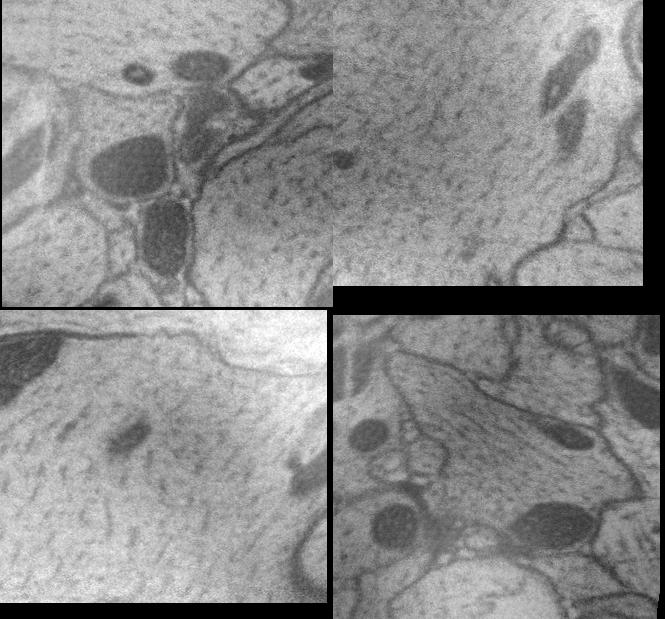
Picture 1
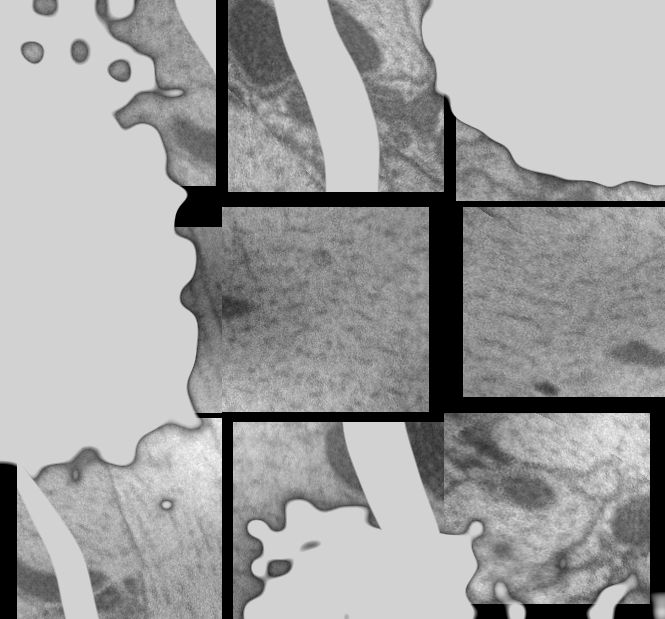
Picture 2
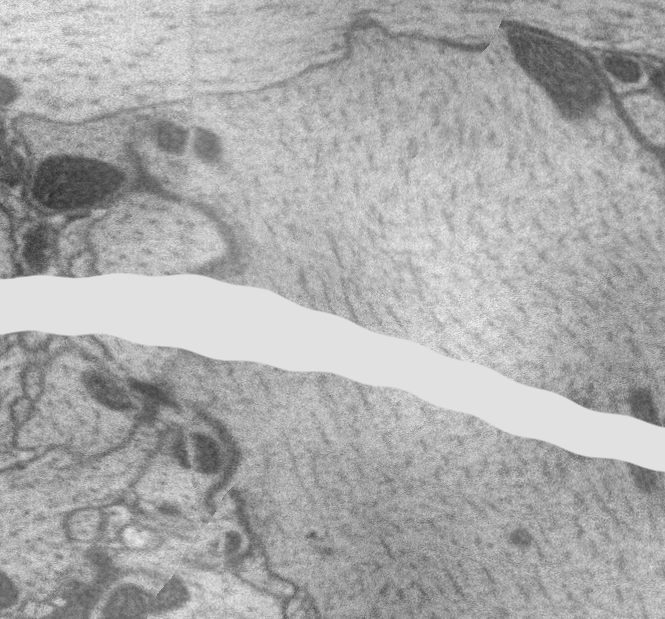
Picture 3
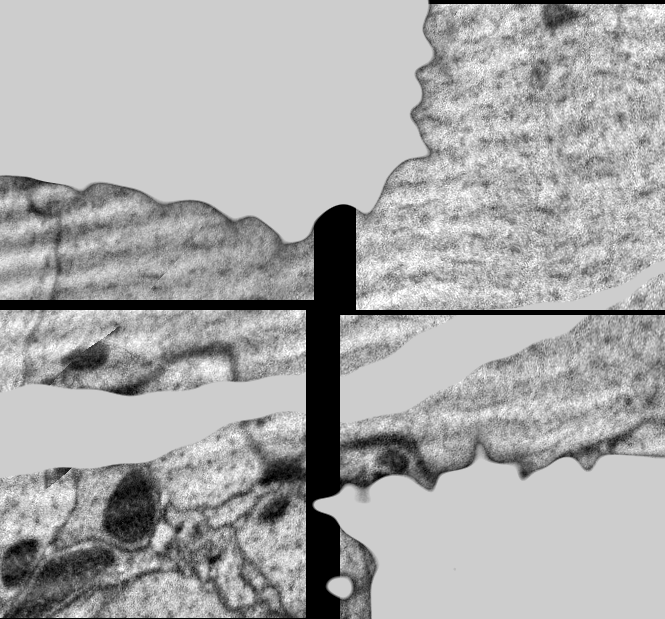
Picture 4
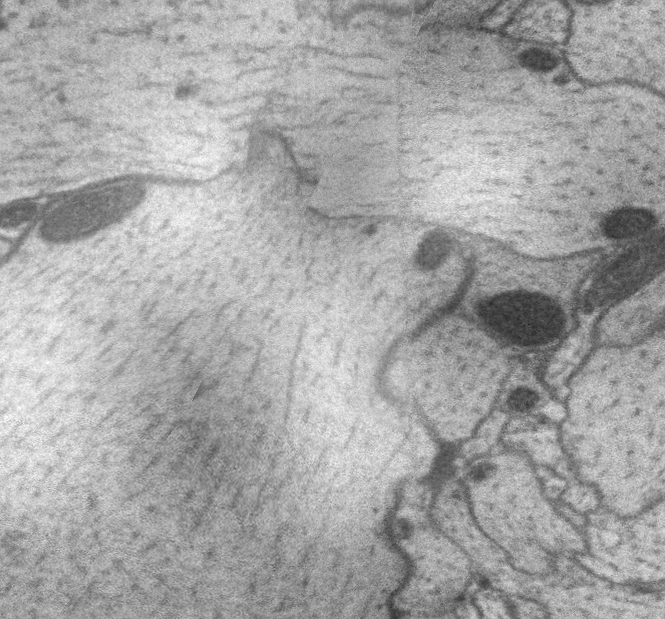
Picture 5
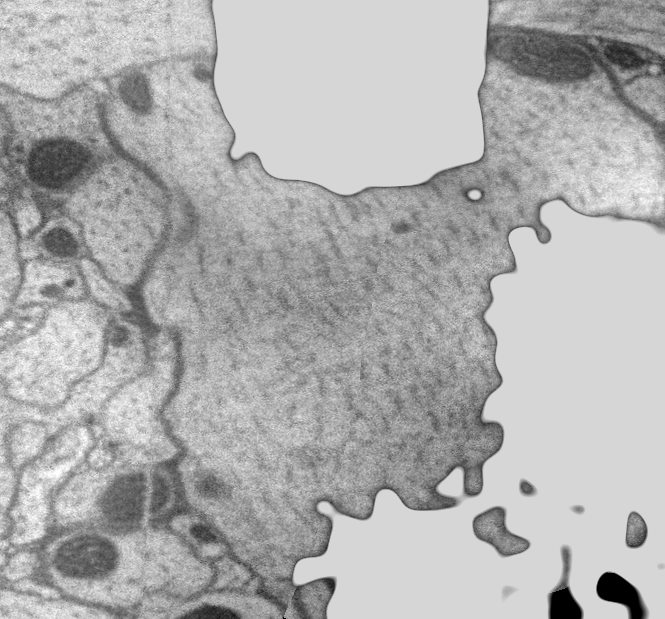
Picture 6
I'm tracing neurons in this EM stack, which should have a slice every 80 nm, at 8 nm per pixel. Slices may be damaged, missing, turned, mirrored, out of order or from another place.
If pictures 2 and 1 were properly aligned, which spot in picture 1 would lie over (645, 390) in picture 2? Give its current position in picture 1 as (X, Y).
(604, 78)

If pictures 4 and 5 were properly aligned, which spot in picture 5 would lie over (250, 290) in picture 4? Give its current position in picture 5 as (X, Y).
(326, 379)

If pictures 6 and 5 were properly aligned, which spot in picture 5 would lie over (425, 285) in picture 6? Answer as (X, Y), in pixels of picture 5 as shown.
(158, 469)

